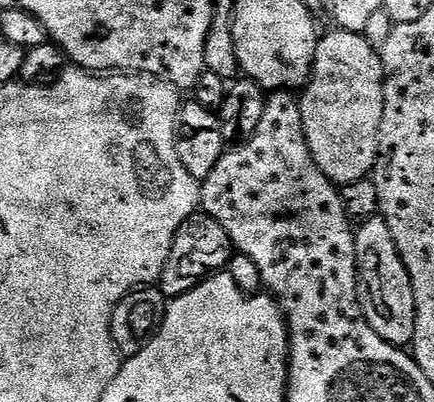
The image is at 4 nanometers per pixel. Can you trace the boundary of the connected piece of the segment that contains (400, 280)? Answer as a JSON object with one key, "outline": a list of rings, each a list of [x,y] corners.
{"outline":[[[379,215],[359,222],[355,234],[356,286],[360,289],[360,305],[366,319],[370,327],[386,339],[386,343],[411,346],[416,326],[414,287],[410,283],[406,263],[402,263],[402,255],[398,255],[398,247],[394,247],[394,235],[390,235],[390,227],[386,227],[383,217]]]}

